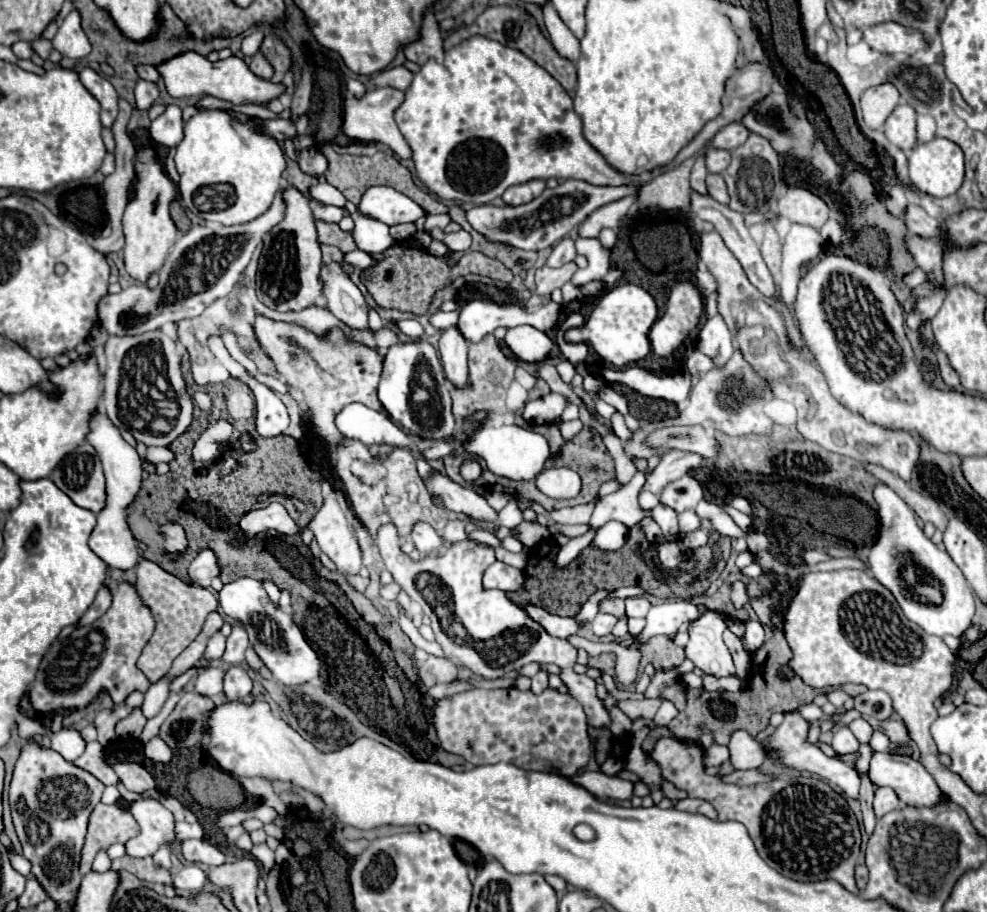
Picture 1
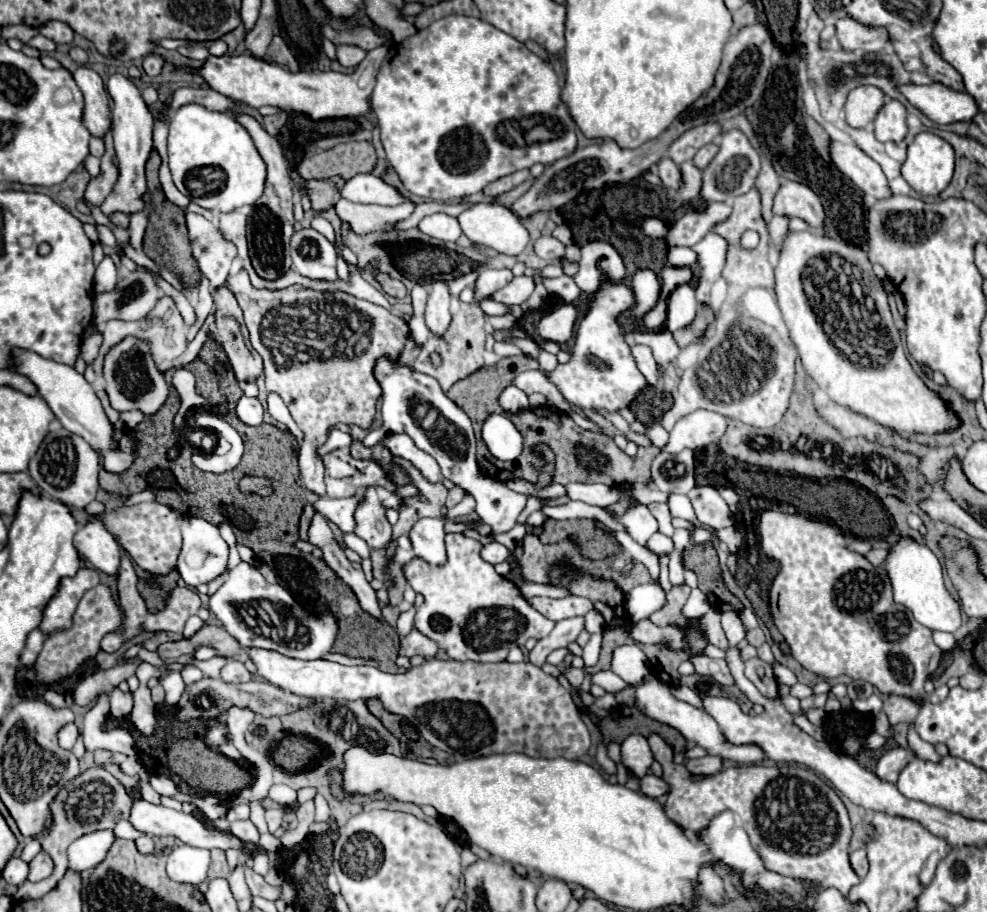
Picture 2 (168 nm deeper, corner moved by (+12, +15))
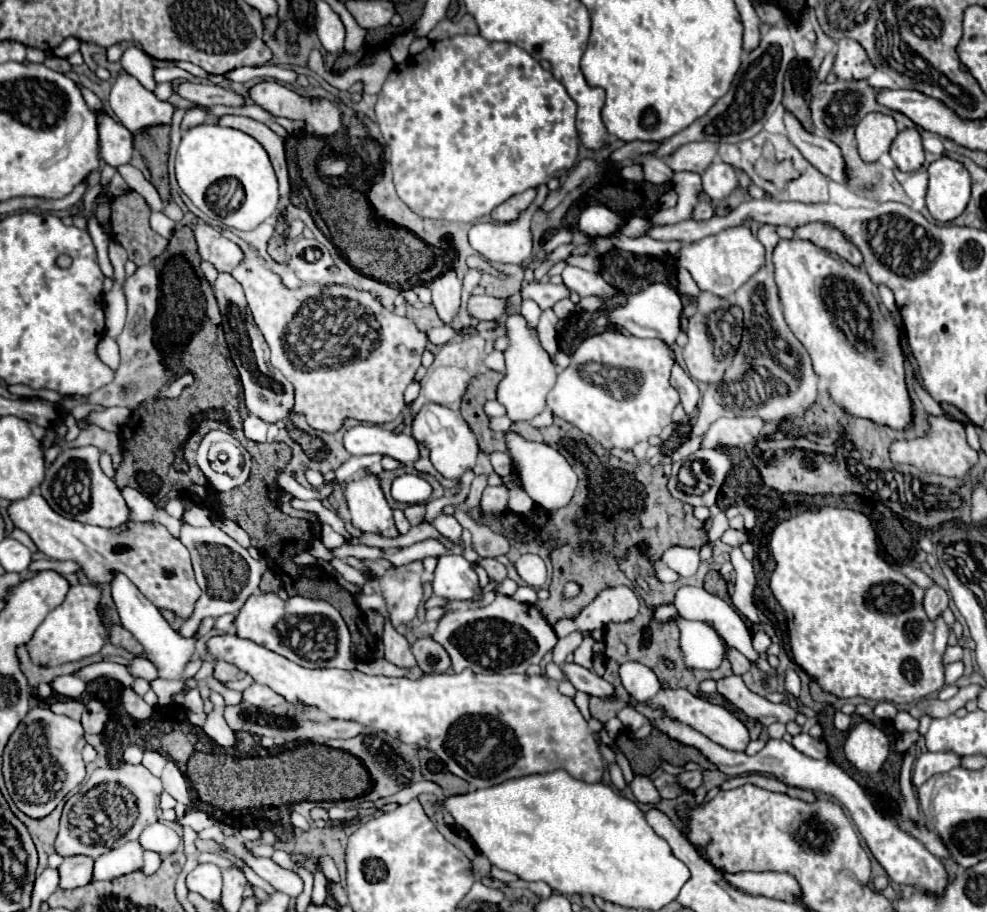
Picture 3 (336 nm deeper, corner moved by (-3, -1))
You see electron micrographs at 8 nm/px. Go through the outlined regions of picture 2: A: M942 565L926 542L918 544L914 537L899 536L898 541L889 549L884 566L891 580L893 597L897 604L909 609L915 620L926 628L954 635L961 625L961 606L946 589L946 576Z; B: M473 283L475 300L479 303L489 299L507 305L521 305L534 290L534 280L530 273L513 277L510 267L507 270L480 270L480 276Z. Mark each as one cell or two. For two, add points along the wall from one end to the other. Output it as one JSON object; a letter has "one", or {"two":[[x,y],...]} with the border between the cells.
{"A":"one","B":{"two":[[513,277],[507,284],[497,289],[489,298]]}}

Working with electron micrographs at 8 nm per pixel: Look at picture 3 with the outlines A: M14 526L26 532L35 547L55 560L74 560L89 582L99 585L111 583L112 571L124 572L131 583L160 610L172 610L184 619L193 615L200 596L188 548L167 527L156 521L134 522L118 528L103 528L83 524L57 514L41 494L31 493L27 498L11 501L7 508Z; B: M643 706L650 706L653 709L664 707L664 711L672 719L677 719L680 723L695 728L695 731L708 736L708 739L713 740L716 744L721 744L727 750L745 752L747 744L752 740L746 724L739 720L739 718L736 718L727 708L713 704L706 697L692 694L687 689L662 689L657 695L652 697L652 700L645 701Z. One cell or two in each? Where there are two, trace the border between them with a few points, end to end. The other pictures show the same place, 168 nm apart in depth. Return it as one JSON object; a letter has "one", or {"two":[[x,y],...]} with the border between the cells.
{"A":"one","B":"one"}

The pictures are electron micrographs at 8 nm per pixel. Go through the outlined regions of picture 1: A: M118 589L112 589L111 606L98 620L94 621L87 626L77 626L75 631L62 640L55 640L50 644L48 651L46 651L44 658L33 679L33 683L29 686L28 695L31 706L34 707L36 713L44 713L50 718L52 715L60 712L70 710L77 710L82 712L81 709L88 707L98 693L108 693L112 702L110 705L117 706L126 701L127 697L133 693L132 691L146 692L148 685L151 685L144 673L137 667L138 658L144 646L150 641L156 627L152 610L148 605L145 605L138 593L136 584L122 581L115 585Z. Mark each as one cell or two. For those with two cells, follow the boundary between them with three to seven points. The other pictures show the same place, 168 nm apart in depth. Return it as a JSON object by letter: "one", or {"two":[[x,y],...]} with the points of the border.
{"A":"one"}

